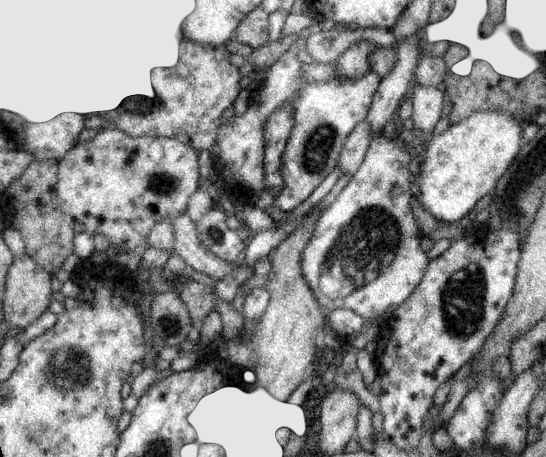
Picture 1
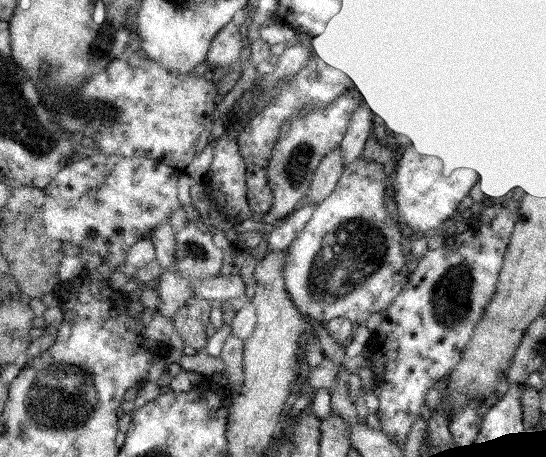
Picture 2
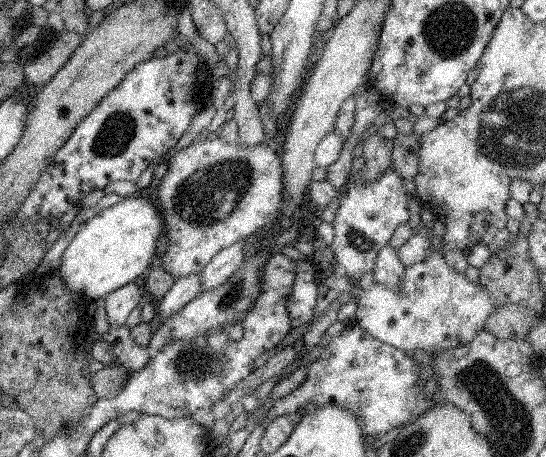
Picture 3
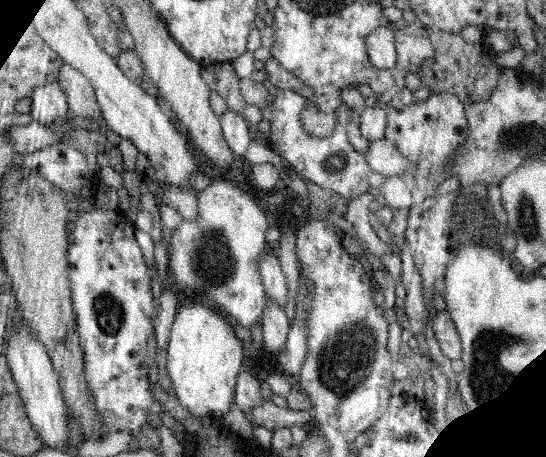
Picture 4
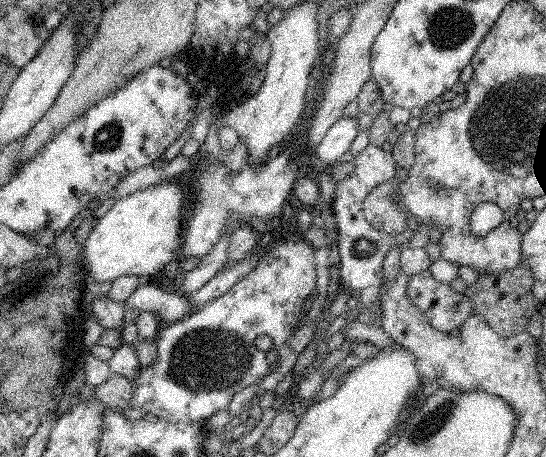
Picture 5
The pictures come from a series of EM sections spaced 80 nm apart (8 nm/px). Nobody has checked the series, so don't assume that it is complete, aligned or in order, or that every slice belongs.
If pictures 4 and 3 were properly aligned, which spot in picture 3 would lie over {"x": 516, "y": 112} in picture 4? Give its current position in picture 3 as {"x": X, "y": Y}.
{"x": 504, "y": 368}

